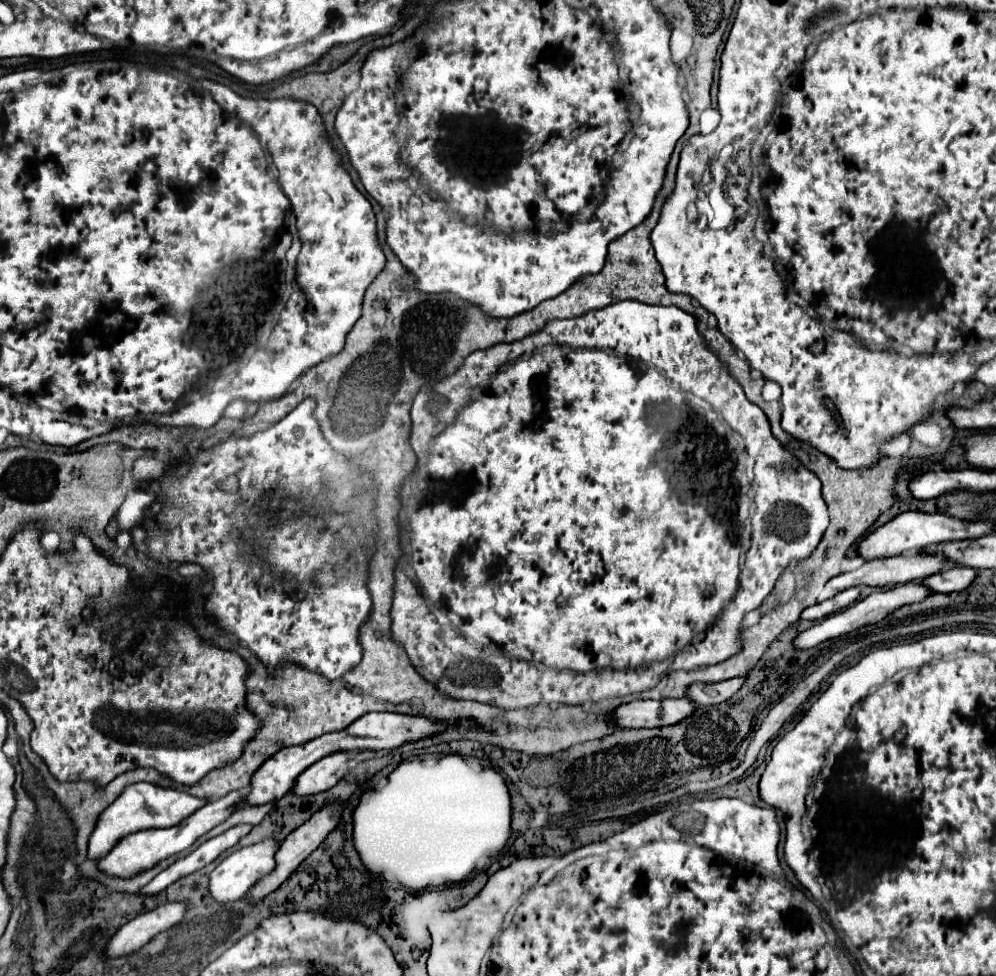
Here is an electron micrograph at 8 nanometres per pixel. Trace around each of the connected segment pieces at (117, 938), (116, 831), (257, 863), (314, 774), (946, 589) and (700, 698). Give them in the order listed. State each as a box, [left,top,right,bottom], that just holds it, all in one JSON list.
[[104,903,186,959],[88,783,206,859],[208,839,278,903],[290,753,346,797],[924,567,978,593],[686,677,744,705]]

